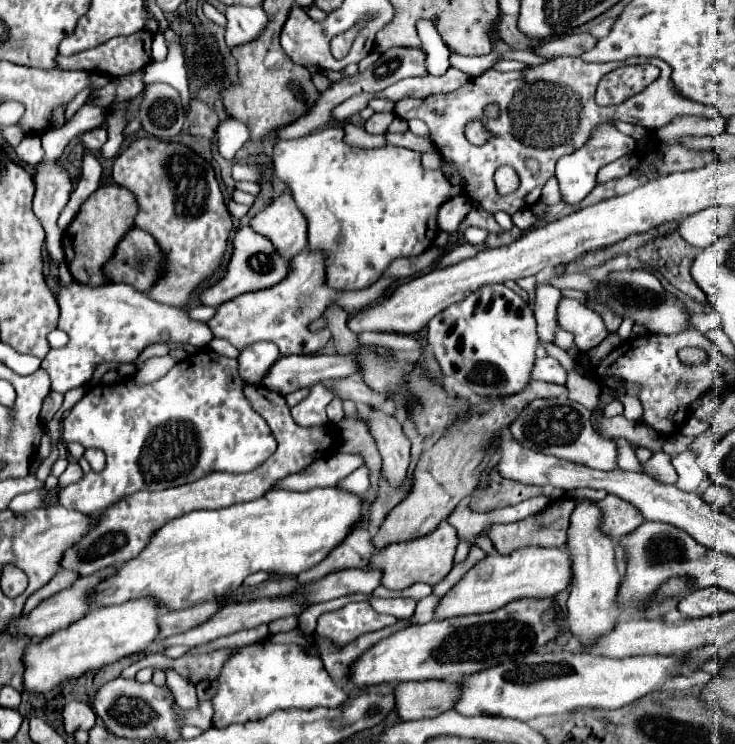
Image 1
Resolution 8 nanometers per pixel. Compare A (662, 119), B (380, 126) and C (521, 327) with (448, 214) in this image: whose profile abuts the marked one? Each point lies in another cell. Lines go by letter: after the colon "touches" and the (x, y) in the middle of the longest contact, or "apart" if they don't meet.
A: touches (468, 197)
B: apart
C: apart

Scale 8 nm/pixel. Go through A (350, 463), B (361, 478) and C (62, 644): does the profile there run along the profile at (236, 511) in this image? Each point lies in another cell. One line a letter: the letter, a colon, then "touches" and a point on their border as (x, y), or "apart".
A: touches (303, 490)
B: touches (348, 492)
C: touches (130, 600)

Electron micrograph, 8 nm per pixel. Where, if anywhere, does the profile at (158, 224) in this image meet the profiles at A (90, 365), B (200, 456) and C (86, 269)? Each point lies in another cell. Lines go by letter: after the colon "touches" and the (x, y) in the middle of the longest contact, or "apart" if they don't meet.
A: touches (164, 302)
B: apart
C: touches (131, 195)

